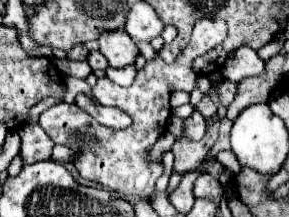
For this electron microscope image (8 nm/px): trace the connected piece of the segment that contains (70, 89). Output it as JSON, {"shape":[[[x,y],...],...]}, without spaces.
{"shape":[[[69,76],[65,77],[65,85],[67,85],[67,91],[65,91],[65,97],[61,101],[67,101],[67,103],[73,103],[75,101],[75,95],[79,93],[85,93],[85,95],[91,95],[91,87],[77,79],[77,77]]]}

